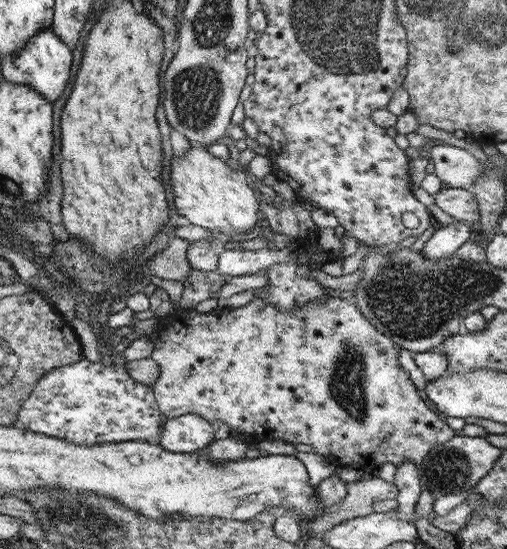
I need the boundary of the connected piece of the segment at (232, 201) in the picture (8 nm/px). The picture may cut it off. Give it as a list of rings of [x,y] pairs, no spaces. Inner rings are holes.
[[[190,145],[184,155],[174,155],[170,165],[172,201],[178,209],[178,215],[186,217],[190,225],[198,225],[210,229],[212,233],[230,237],[244,235],[254,229],[258,211],[264,207],[260,199],[256,199],[256,193],[246,185],[244,171],[228,169],[226,163],[206,151],[206,145]]]

